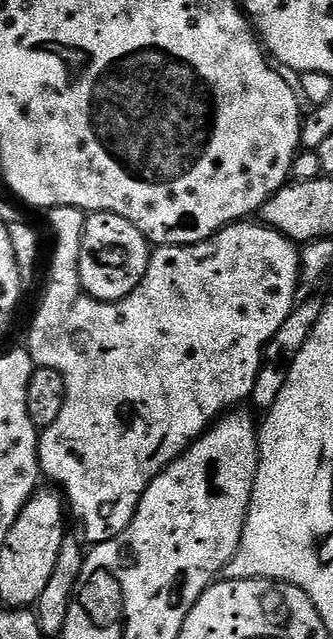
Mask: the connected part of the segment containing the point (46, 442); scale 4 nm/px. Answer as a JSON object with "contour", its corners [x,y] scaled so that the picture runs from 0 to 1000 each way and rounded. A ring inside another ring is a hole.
{"contour":[[[159,326],[141,333],[144,344],[168,357],[192,357],[168,369],[168,396],[156,401],[156,427],[144,432],[144,452],[132,457],[132,471],[108,488],[108,502],[84,520],[84,540],[78,549],[96,559],[99,571],[123,576],[159,576],[186,585],[198,598],[198,635],[186,635],[186,648],[174,656],[117,678],[120,692],[120,737],[144,745],[159,759],[186,772],[210,808],[240,818],[252,831],[249,844],[267,845],[267,853],[285,854],[366,836],[378,823],[402,811],[402,804],[420,790],[426,773],[486,742],[505,728],[520,726],[574,695],[625,674],[628,668],[649,662],[664,651],[718,640],[721,632],[754,628],[763,598],[775,592],[781,568],[793,563],[793,545],[847,516],[847,504],[871,498],[877,484],[895,474],[889,455],[907,451],[901,437],[901,396],[904,390],[880,377],[862,376],[844,363],[829,363],[790,349],[745,351],[757,347],[712,347],[667,357],[625,376],[604,382],[544,382],[538,385],[480,385],[447,399],[444,421],[426,435],[426,441],[378,466],[330,473],[285,469],[267,463],[240,446],[240,365],[252,354],[255,333],[237,326]]]}

